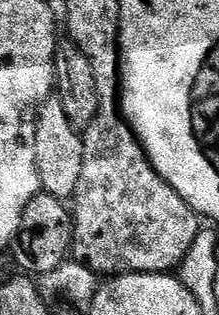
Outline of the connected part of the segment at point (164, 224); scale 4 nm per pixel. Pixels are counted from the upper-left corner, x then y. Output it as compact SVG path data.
M116 102L100 104L98 117L82 138L84 163L73 196L73 245L79 248L82 263L107 279L124 273L170 274L178 270L201 228L200 218L152 169Z

